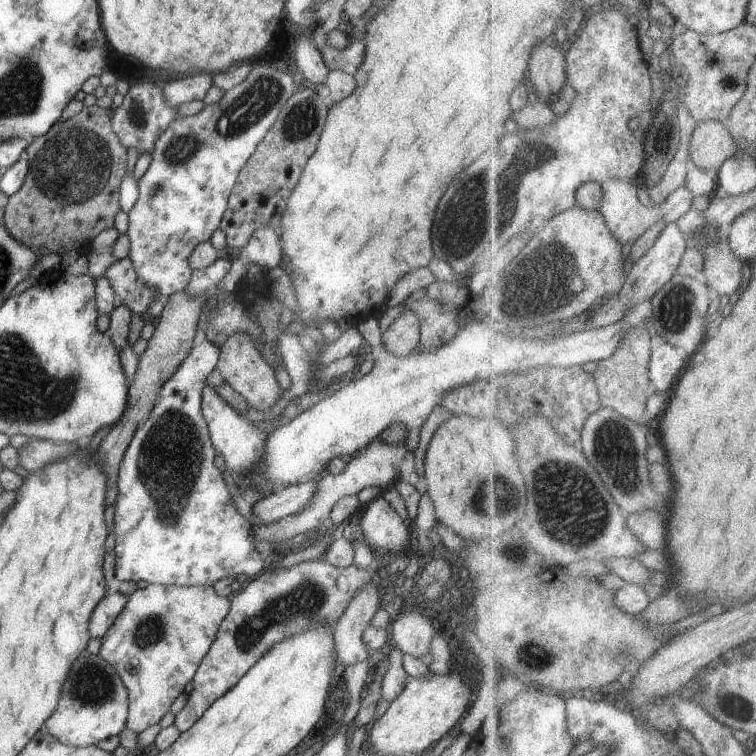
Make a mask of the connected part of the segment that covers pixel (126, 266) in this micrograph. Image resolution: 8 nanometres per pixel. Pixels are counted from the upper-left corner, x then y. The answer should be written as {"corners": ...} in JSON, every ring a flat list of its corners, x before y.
{"corners":[[128,257,118,259,106,270,105,277,111,280,112,288,119,298,118,303,126,305,133,314,145,316,146,310,156,298,160,298,155,288,149,287,138,275,133,262]]}

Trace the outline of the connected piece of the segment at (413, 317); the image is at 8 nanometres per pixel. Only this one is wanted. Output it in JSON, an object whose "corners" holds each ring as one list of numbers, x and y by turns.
{"corners":[[404,310,391,326,383,332,384,346,398,357,408,356,420,340,418,313]]}

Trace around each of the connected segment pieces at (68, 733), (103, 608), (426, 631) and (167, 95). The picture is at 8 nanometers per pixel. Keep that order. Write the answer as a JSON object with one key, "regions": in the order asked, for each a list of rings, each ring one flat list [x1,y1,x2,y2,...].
{"regions":[[[82,653,72,664,61,688,56,710,43,724,49,735,73,747,87,747,119,735,126,728,129,694,114,667,98,655]],[[120,591,104,595,96,605,89,620,89,633,92,639,101,639,113,620,122,612,128,602,129,595]],[[416,610,400,611,390,626,390,644,414,658,429,653,434,635,431,620]],[[196,72,194,76,180,78,168,82,163,88,163,95,166,102,175,109,192,100,203,100,210,87,213,85,213,78,209,73]]]}

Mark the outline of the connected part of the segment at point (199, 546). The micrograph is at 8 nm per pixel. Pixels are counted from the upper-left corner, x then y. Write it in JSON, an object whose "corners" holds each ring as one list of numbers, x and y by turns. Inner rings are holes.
{"corners":[[204,340,196,342,188,356,183,360,178,370,170,377,160,389,158,393,158,400,152,407,148,418,136,429,134,436,131,438,130,444,124,453,122,462,120,463,119,475,117,478,117,499,115,502,115,523,114,531,116,533,115,539,115,578,121,581,146,580,149,585,162,586,177,586,187,587,196,585,213,585,217,580,229,576,238,576,238,574,246,574,246,576,256,576,264,570,266,562,262,559,260,552,254,547,251,540,251,528,253,524,240,514,240,511,233,503,232,495,227,482,225,481,225,474,220,467,215,464,215,456,217,450,214,448,209,428,207,427,206,419,203,417,202,401,203,390,207,385,206,377,214,368,216,368,219,359,219,347]]}

